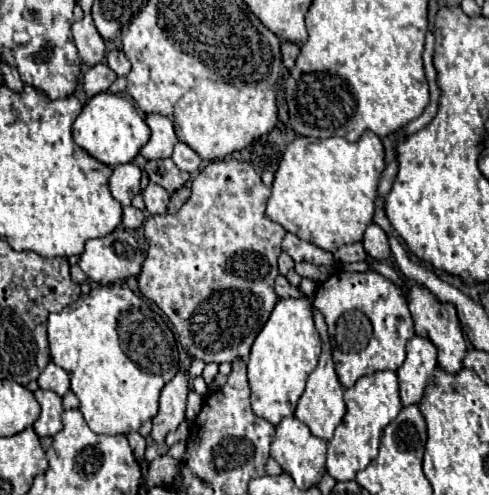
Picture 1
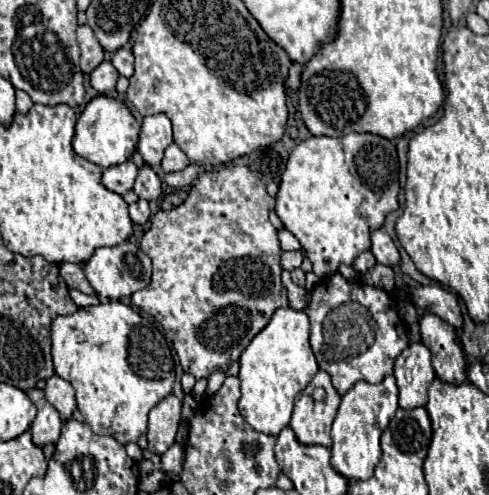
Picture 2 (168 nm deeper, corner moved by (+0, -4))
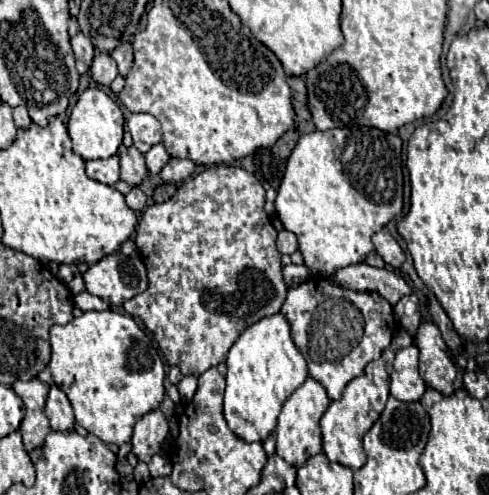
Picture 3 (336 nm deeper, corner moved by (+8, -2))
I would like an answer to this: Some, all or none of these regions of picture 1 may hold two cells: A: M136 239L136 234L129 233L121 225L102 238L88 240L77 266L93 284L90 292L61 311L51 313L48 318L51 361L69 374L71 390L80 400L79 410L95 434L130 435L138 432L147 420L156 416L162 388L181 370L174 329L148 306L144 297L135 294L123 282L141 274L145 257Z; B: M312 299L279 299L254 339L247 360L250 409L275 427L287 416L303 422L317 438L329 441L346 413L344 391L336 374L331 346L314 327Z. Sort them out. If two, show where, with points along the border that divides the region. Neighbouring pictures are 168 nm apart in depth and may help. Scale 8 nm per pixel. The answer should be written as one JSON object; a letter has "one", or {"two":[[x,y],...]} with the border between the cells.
{"A":{"two":[[123,282],[95,283],[93,285]]},"B":{"two":[[322,338],[317,363],[307,378],[293,415]]}}

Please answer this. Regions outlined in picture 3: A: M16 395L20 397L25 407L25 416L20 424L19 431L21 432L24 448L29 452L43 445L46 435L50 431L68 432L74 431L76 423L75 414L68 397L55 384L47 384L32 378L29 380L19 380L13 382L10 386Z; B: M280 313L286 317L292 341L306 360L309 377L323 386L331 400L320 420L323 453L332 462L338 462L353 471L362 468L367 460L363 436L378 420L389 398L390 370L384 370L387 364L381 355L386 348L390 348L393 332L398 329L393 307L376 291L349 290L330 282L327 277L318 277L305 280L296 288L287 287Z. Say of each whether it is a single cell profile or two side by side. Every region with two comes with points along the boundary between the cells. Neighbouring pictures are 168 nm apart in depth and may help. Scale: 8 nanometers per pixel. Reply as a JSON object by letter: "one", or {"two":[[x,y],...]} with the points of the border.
{"A":{"two":[[50,385],[45,400],[44,413],[51,430]]},"B":{"two":[[381,358],[370,361],[363,372],[343,388],[340,397],[331,401]]}}

